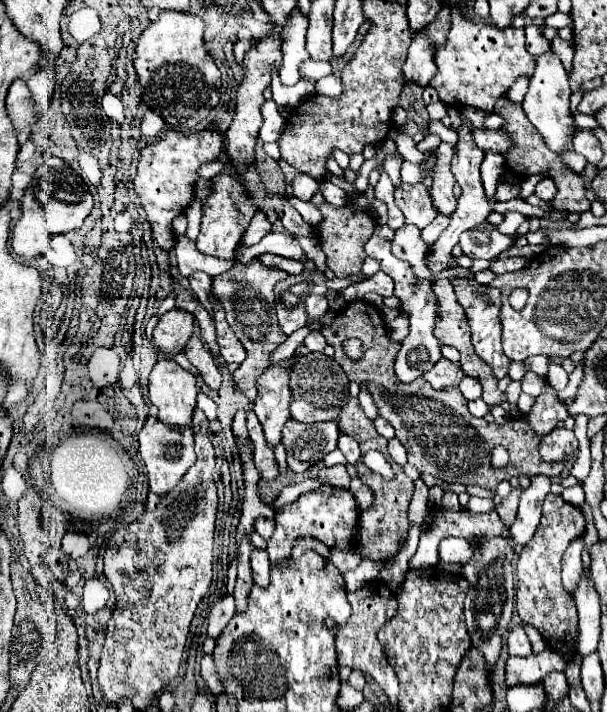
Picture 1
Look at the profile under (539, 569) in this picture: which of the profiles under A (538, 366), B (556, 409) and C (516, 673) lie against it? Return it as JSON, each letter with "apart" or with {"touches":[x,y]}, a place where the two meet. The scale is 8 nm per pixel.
{"A":"apart","B":"apart","C":{"touches":[558,650]}}

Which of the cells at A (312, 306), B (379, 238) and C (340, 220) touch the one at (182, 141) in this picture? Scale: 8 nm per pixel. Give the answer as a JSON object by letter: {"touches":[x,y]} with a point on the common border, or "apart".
{"A":"apart","B":"apart","C":"apart"}

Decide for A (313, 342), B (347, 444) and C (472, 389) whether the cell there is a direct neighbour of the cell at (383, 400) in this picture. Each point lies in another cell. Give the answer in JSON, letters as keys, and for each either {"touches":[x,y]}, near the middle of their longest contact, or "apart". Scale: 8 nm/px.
{"A":{"touches":[323,336]},"B":"apart","C":{"touches":[462,394]}}

